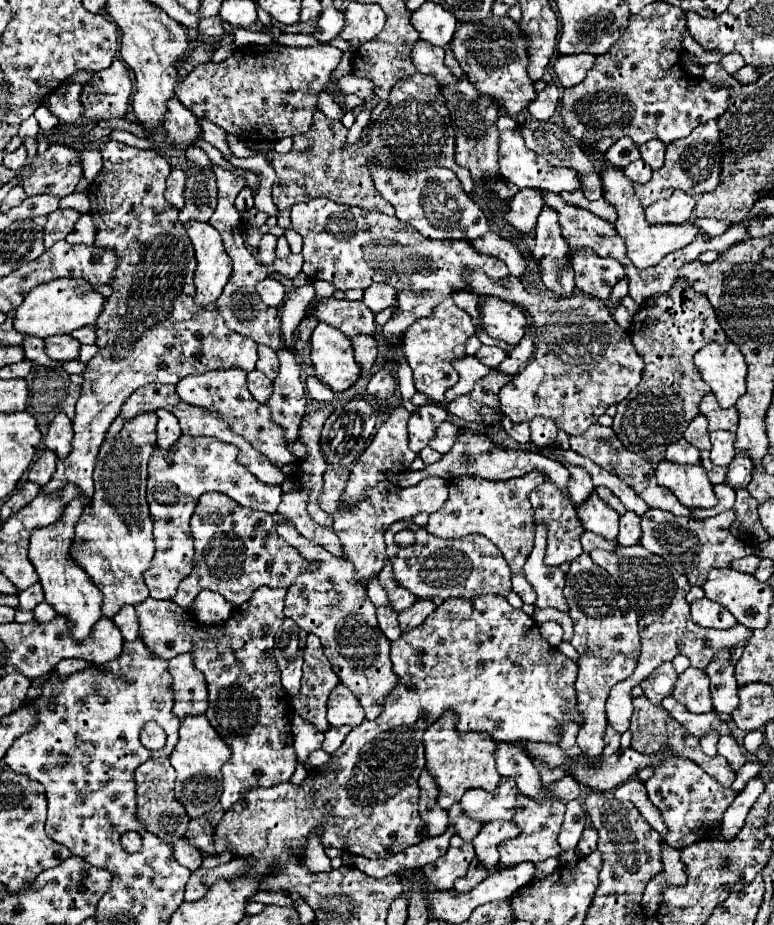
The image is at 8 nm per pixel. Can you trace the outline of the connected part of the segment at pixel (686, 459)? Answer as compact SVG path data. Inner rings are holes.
M684 437L680 441L668 445L668 449L666 449L666 459L672 463L682 463L682 465L688 463L690 465L690 463L694 463L694 457L700 457L700 451L694 445L690 445Z

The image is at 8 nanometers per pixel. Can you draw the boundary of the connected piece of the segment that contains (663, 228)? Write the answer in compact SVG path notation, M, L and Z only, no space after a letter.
M602 163L602 181L604 181L604 199L608 203L612 203L616 207L616 213L618 213L618 219L614 223L616 231L620 233L620 237L624 239L626 243L626 257L638 267L638 269L644 269L644 267L652 267L656 265L662 257L666 257L668 253L688 245L690 241L694 241L694 237L700 233L692 221L686 221L684 225L652 225L646 221L644 217L644 209L640 207L640 201L636 199L634 195L634 189L632 189L632 181L628 177L624 177L622 169L614 169L614 167L608 167Z

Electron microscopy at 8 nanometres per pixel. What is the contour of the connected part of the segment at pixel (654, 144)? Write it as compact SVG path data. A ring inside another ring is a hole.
M648 141L644 145L638 147L640 149L640 155L642 159L652 167L652 169L660 169L662 163L664 163L664 151L666 151L666 145L662 141Z

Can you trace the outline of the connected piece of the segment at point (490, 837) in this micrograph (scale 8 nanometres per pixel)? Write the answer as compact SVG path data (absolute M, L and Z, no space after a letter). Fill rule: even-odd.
M490 821L482 825L482 831L472 839L476 857L484 869L494 869L498 863L498 845L506 839L516 837L520 831L512 821Z

